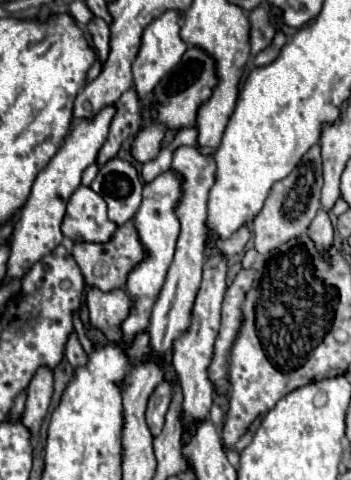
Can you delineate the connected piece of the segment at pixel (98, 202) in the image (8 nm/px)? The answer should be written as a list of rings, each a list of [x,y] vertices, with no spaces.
[[[79,186],[67,204],[67,214],[61,224],[63,236],[73,242],[105,244],[113,238],[117,224],[107,218],[105,200],[87,186]]]

